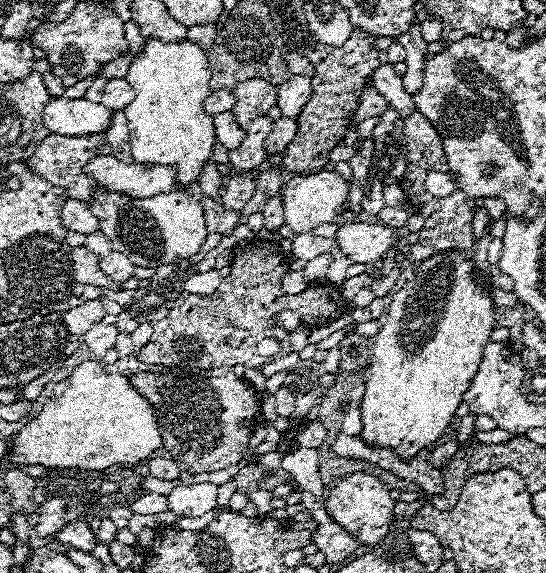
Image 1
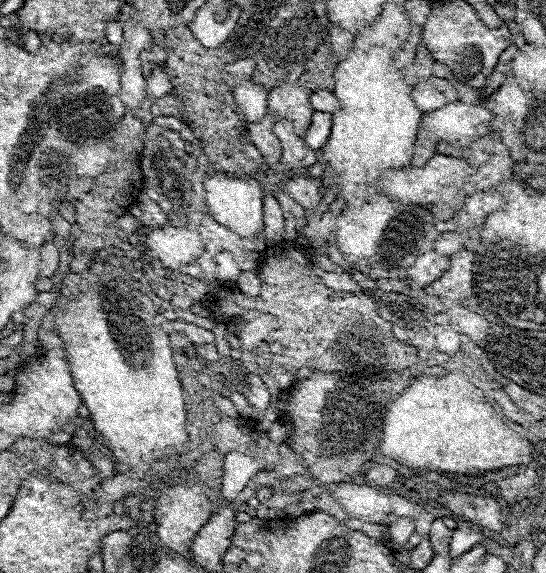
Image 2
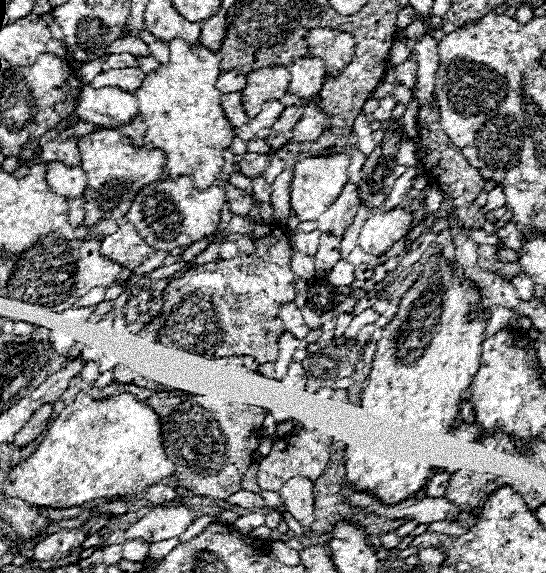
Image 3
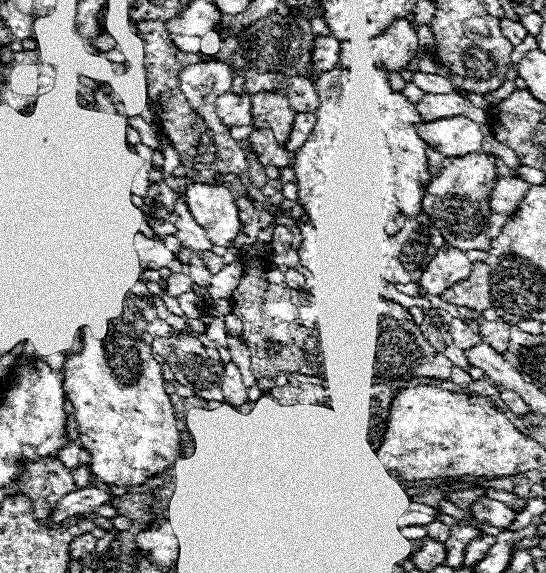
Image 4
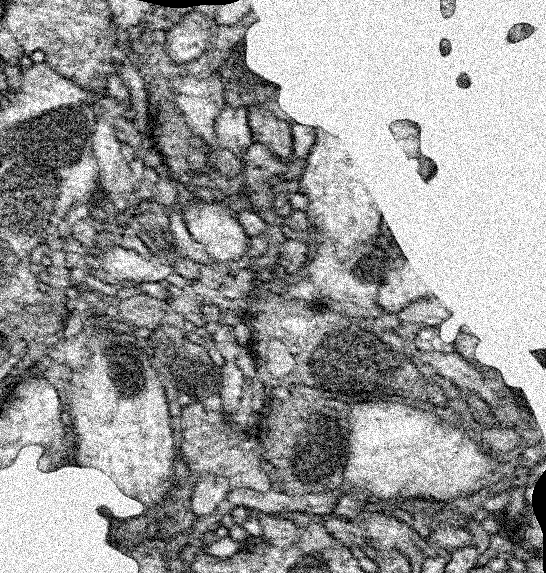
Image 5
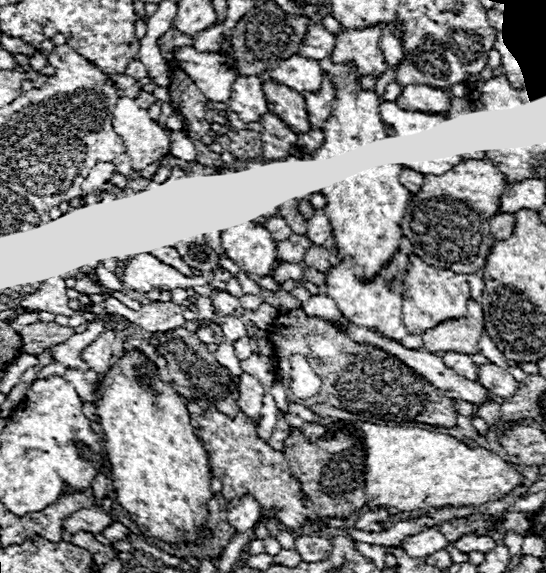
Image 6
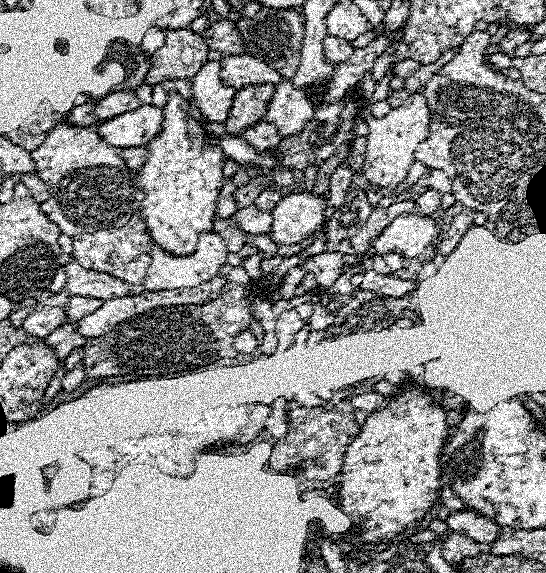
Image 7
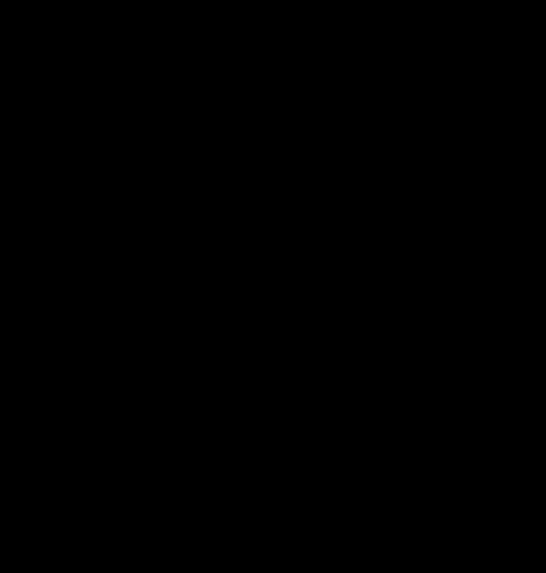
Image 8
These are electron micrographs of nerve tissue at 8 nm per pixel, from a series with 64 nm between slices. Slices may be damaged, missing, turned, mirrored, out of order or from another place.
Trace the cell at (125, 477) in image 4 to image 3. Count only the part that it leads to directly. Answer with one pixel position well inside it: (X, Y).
(427, 354)

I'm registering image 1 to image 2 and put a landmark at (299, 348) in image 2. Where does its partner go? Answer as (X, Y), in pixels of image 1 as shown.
(246, 348)

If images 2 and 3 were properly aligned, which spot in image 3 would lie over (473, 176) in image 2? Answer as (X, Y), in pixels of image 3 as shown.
(81, 152)

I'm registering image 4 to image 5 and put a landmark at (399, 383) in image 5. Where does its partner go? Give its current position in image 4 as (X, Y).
(434, 372)

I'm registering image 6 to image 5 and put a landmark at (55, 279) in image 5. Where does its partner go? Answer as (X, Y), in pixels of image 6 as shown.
(83, 285)

